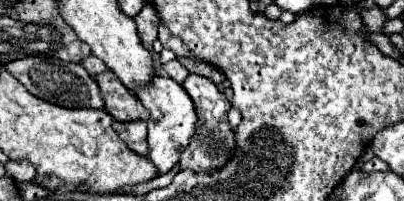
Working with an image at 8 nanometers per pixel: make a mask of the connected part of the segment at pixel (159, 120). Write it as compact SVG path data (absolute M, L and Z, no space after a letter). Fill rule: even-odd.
M156 75L152 79L152 83L146 85L144 89L138 89L136 97L150 111L150 119L148 119L148 149L150 149L150 153L148 153L148 159L158 167L160 175L168 173L180 161L182 149L186 149L186 145L194 137L194 129L198 123L194 101L190 101L190 95L186 93L186 89L182 85L178 85L170 77L160 77L160 75Z

